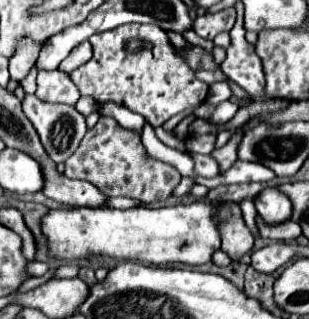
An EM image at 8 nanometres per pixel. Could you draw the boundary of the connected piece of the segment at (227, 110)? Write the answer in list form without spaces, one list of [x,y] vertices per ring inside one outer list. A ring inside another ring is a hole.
[[[222,101],[222,103],[216,107],[216,111],[214,111],[214,115],[212,115],[210,119],[212,119],[212,121],[218,121],[218,123],[224,123],[224,121],[232,119],[238,109],[240,109],[240,107],[238,107],[236,103],[232,103],[232,101]]]

